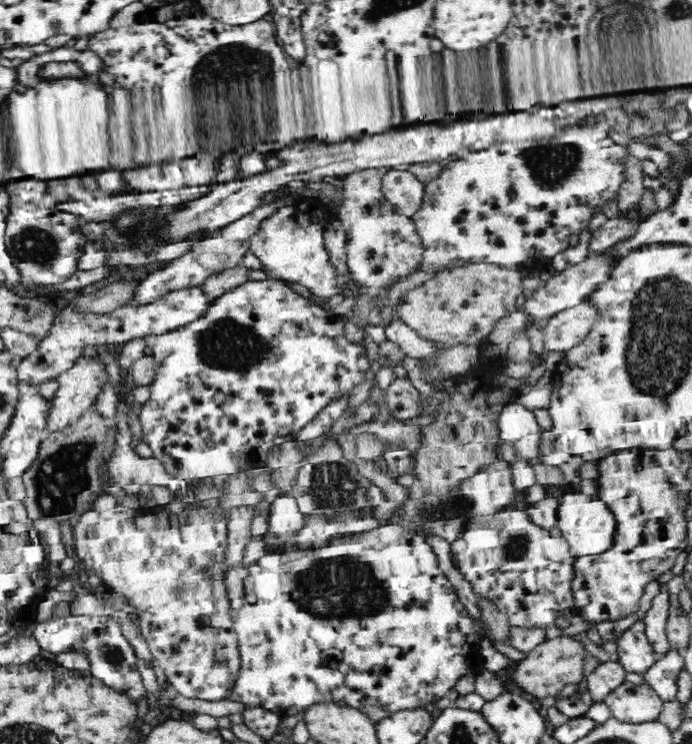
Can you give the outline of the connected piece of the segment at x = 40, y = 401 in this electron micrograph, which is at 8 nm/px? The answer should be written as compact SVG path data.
M20 378L19 402L13 423L10 425L8 435L1 440L1 452L5 453L5 470L2 472L6 478L23 475L40 454L40 445L51 434L46 431L46 418L51 411L50 400L40 393L40 384Z

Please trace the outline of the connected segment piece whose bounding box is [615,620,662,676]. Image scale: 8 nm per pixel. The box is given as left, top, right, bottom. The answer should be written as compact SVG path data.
M639 620L615 640L618 645L615 658L627 673L644 676L661 659L662 655L654 651L645 632L645 620Z

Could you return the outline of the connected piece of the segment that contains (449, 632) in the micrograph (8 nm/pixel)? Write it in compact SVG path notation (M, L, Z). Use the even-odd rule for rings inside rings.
M406 529L370 530L366 534L344 535L342 540L336 540L330 546L320 548L320 550L294 551L288 554L265 554L248 568L244 591L245 598L232 602L229 607L229 614L233 628L237 633L242 656L242 669L237 680L237 686L233 690L233 695L230 695L230 699L241 702L246 706L260 707L266 711L272 711L281 720L298 714L298 712L308 708L310 704L315 702L332 701L358 709L376 726L382 720L393 716L395 712L423 708L428 702L436 704L438 700L449 696L450 691L456 688L456 684L462 676L474 674L476 678L486 670L484 667L485 659L479 652L479 632L476 632L473 619L468 615L466 606L458 597L450 578L446 576L444 569L441 568L437 553L433 551L433 546L428 541L424 541L422 537L410 535ZM248 595L256 596L257 603L249 604L246 598ZM332 652L342 654L344 662L328 664L328 658L332 658Z

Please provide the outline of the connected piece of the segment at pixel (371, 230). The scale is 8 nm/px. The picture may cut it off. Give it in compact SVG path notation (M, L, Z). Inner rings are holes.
M365 169L343 178L343 202L337 215L345 230L347 267L352 280L356 284L380 288L416 271L423 252L414 221L396 214L382 194L382 178L377 169Z

